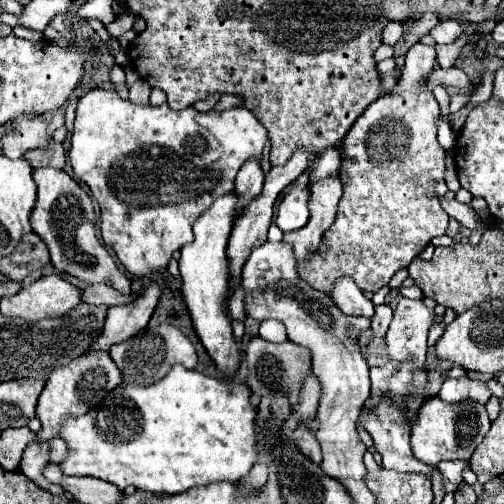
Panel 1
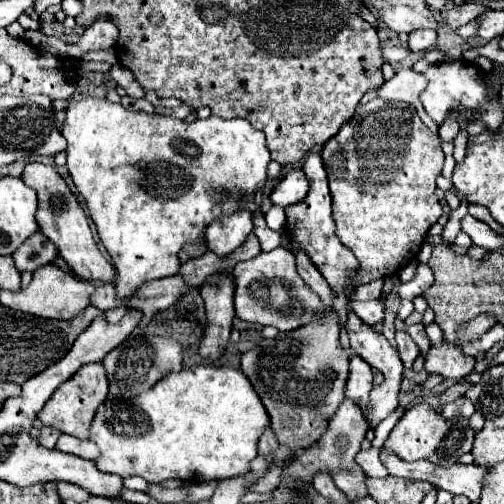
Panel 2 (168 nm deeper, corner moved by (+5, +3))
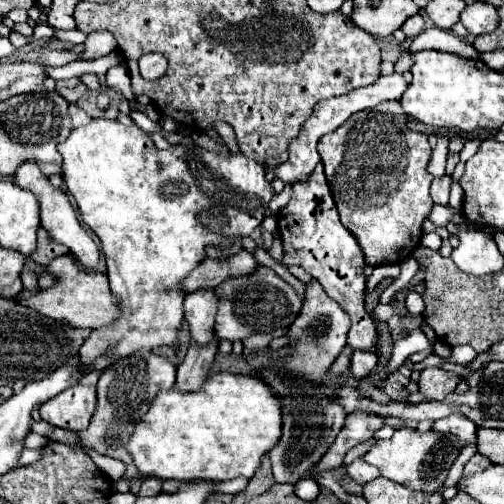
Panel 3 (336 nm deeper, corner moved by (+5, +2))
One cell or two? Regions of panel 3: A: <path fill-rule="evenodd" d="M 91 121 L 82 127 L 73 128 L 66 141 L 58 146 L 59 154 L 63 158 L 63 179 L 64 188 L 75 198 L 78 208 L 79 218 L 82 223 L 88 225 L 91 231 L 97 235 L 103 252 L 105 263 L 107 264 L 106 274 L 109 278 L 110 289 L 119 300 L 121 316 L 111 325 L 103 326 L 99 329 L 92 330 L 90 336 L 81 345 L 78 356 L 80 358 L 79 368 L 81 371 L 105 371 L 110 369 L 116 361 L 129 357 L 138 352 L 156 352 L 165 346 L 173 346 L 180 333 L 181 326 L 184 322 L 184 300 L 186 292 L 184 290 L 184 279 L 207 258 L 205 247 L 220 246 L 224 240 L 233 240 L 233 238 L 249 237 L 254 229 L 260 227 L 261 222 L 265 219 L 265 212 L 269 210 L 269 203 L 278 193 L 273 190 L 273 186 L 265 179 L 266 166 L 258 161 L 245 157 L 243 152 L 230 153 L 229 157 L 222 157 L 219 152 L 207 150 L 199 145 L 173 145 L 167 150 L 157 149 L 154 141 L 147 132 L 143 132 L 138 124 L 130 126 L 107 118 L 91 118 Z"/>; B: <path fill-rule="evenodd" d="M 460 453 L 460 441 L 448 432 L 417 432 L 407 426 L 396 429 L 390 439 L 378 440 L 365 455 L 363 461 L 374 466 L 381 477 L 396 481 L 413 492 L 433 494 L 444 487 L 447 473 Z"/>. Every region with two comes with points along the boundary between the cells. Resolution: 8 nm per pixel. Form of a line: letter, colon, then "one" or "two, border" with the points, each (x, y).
A: one
B: one

